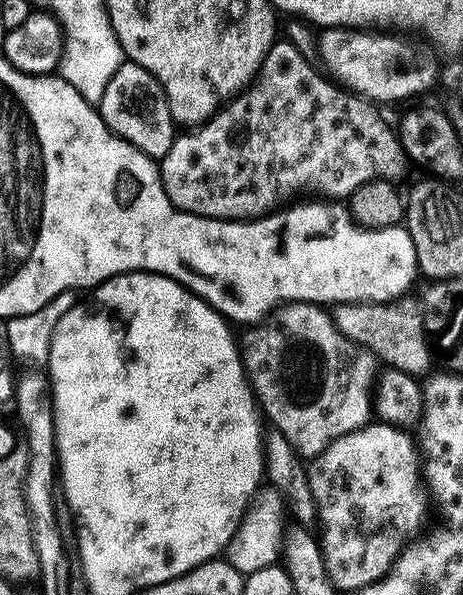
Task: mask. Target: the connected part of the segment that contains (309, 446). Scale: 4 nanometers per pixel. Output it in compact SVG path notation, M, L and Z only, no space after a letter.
M291 303L282 306L264 327L265 332L257 331L243 343L243 351L249 354L245 373L249 376L264 418L274 423L275 431L286 438L302 460L316 459L335 440L360 430L370 422L375 411L375 380L379 375L379 360L366 347L352 343L346 335L339 333L328 310L316 303Z

